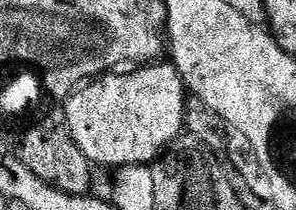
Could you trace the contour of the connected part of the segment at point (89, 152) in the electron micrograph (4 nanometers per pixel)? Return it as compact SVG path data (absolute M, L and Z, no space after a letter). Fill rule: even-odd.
M150 63L132 71L114 71L96 78L82 85L64 105L71 135L79 143L79 151L94 166L149 165L183 133L187 90L185 80L172 63Z

